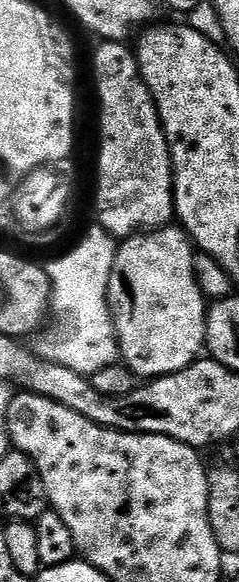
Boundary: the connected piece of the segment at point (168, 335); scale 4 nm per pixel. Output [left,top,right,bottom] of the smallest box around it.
[107,224,208,379]

